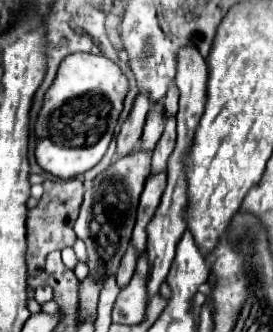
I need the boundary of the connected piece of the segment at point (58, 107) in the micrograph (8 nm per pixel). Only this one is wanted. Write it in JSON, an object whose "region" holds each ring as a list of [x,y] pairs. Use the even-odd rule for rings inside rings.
{"region":[[[92,53],[68,55],[44,97],[44,105],[36,121],[38,165],[62,179],[70,179],[92,169],[104,157],[114,137],[126,93],[128,77],[108,57]]]}

